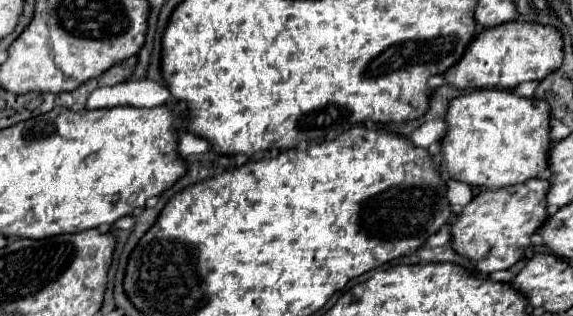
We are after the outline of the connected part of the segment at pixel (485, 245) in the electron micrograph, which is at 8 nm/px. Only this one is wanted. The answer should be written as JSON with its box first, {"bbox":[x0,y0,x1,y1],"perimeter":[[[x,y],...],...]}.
{"bbox":[451,179,549,275],"perimeter":[[[529,179],[525,183],[517,183],[501,189],[483,189],[477,193],[461,213],[457,213],[451,223],[451,247],[461,257],[467,257],[475,271],[481,275],[489,275],[499,269],[509,269],[523,255],[517,251],[519,247],[531,245],[531,235],[543,225],[547,219],[545,193],[549,181]]]}

